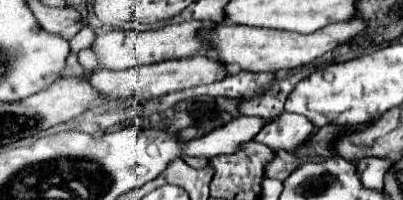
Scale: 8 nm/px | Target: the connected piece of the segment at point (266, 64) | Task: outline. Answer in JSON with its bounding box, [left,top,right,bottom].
[204,18,366,72]

